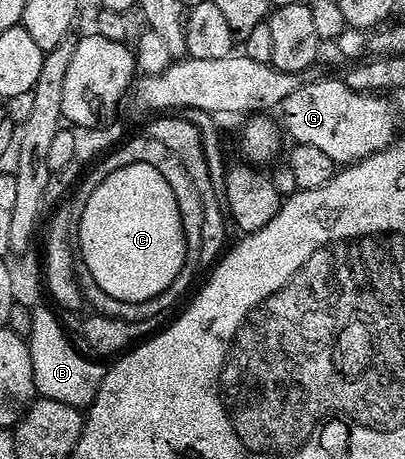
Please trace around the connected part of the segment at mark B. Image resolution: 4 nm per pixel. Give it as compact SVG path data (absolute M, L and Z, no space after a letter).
M46 305L33 309L34 320L28 342L30 353L34 357L34 382L37 394L43 399L64 401L79 409L89 408L90 402L93 401L100 389L100 381L104 381L106 367L103 364L93 363L90 359L85 359L70 344L65 329L58 324L58 319L53 313L55 314Z

